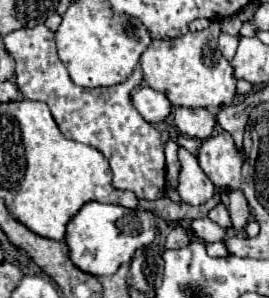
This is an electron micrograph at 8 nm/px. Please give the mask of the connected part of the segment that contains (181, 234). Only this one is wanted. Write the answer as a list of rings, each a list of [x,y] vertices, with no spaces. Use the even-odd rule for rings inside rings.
[[[176,226],[176,228],[168,234],[168,238],[166,238],[166,248],[184,248],[184,246],[188,246],[188,244],[190,244],[190,234],[188,234],[188,230],[182,228],[182,226]]]

